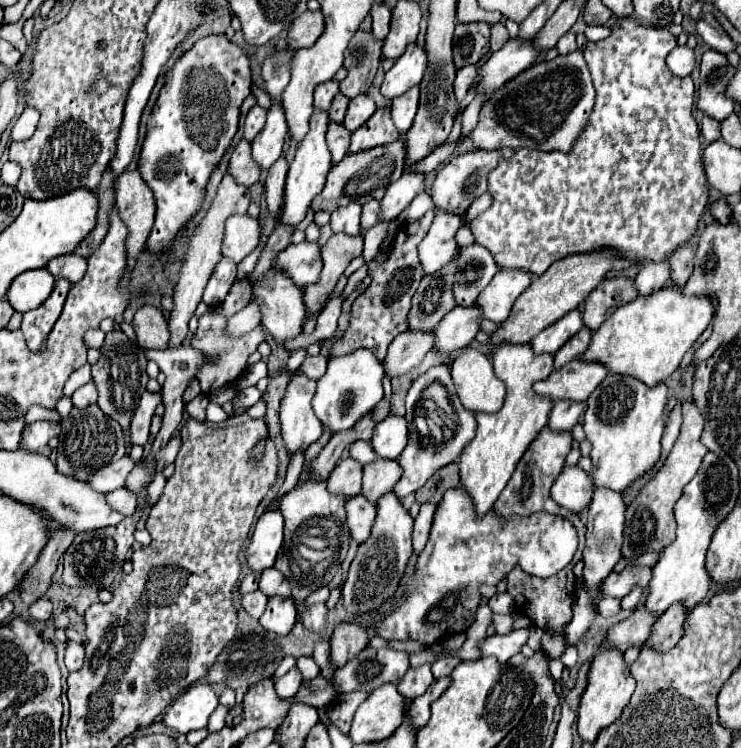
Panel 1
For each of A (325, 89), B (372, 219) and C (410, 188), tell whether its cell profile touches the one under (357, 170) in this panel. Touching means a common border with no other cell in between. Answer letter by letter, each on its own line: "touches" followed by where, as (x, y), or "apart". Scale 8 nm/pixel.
A: apart
B: touches (370, 200)
C: touches (390, 184)

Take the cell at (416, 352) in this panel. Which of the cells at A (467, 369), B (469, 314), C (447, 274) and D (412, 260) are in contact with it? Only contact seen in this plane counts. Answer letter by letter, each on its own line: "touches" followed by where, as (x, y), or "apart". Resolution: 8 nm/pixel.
A: apart
B: touches (434, 336)
C: touches (421, 329)
D: touches (389, 344)

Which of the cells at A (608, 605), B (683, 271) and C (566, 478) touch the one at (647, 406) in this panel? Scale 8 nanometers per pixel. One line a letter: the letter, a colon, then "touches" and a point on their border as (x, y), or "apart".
A: apart
B: apart
C: touches (592, 480)

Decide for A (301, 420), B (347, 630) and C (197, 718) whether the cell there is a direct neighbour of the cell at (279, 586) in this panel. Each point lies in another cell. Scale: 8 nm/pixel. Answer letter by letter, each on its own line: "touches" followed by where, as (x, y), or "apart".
A: apart
B: apart
C: apart

